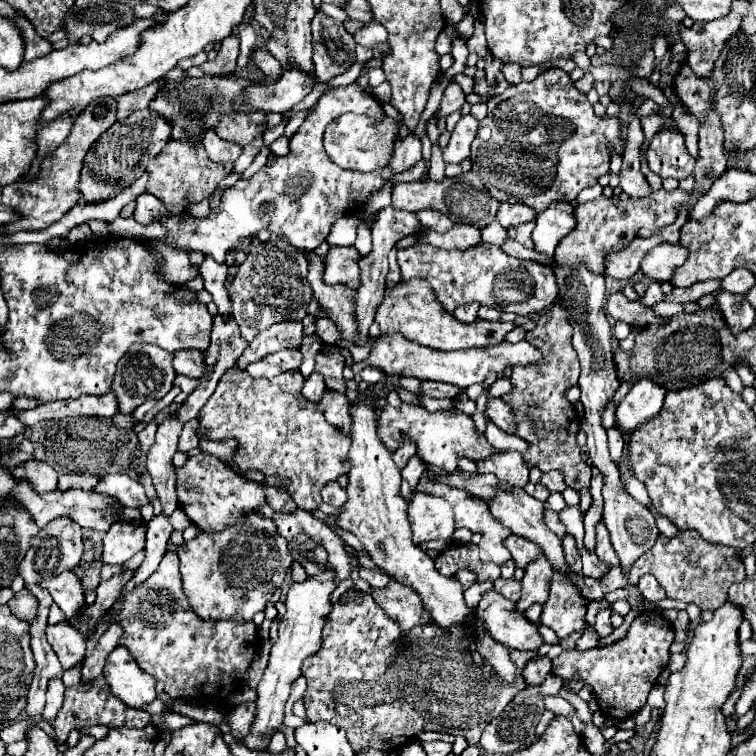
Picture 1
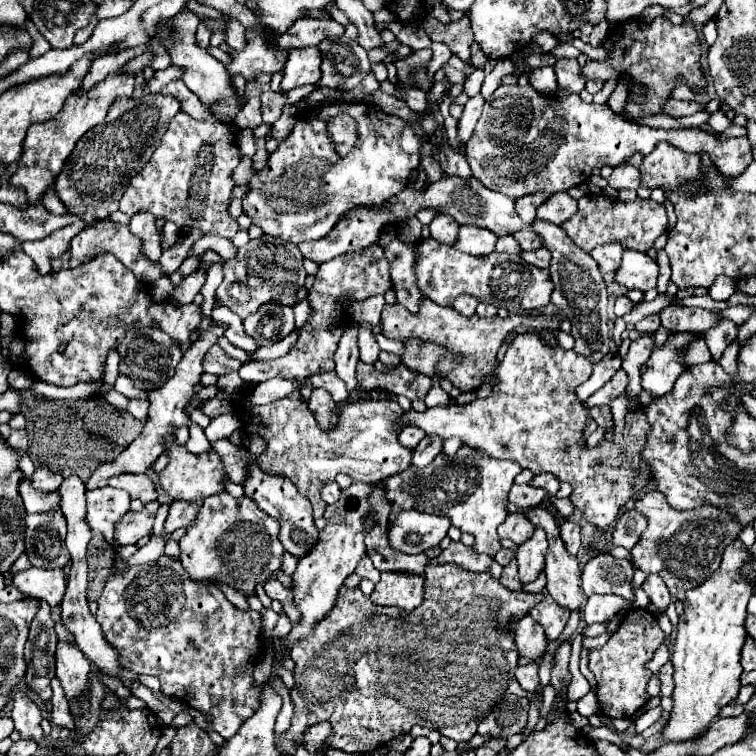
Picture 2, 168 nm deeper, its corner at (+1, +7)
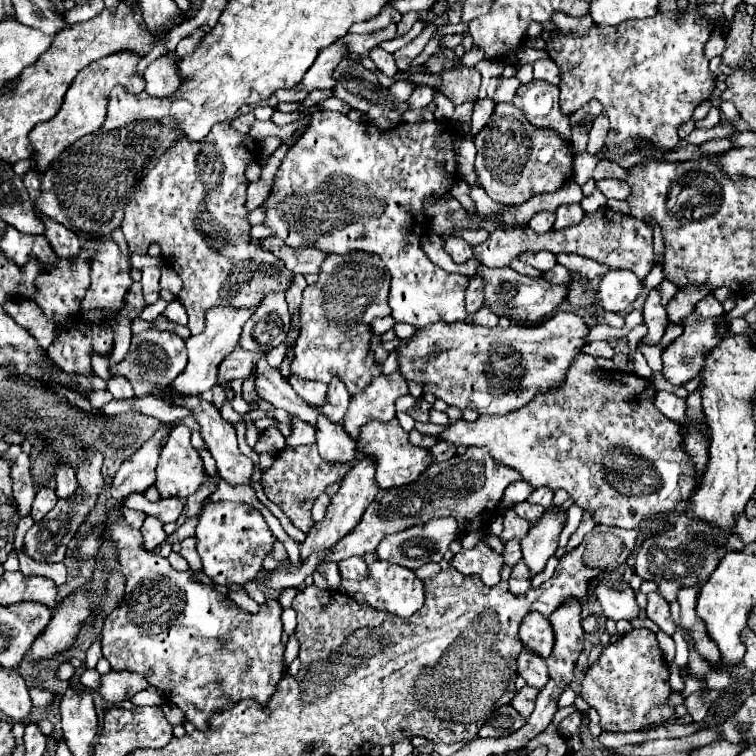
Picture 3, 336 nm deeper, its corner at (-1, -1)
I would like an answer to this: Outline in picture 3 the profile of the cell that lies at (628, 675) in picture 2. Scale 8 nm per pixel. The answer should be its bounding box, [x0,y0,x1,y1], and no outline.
[581,628,673,732]

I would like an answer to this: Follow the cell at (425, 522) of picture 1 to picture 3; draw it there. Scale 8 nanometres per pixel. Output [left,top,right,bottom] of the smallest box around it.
[375,516,457,570]

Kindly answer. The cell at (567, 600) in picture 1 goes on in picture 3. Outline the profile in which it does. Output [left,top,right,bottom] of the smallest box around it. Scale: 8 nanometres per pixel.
[519,614,553,658]

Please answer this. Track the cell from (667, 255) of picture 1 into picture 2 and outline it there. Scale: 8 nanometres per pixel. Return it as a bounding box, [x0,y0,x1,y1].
[615,250,659,290]

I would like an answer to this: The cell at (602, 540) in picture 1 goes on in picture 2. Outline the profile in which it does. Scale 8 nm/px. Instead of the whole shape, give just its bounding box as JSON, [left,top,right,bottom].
[395,332,651,530]

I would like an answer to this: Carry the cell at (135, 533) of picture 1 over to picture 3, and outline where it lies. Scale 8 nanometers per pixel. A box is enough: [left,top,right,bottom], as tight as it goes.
[141,516,167,550]

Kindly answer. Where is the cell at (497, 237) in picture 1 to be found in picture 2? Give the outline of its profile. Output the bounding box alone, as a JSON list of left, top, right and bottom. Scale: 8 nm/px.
[495,234,519,254]

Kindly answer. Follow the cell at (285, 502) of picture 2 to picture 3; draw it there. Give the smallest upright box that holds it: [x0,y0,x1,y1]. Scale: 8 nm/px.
[161,388,253,486]

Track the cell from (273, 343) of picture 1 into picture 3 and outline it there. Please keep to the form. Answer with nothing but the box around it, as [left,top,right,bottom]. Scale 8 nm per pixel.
[239,292,291,350]

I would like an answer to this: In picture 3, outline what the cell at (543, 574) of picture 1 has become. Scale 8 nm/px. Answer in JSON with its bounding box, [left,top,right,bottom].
[521,512,567,576]

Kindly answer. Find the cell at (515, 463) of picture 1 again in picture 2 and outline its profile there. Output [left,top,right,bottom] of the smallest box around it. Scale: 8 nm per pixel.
[385,446,521,556]

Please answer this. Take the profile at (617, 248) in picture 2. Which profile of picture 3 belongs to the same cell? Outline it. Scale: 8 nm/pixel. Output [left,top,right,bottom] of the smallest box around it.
[555,254,609,280]

